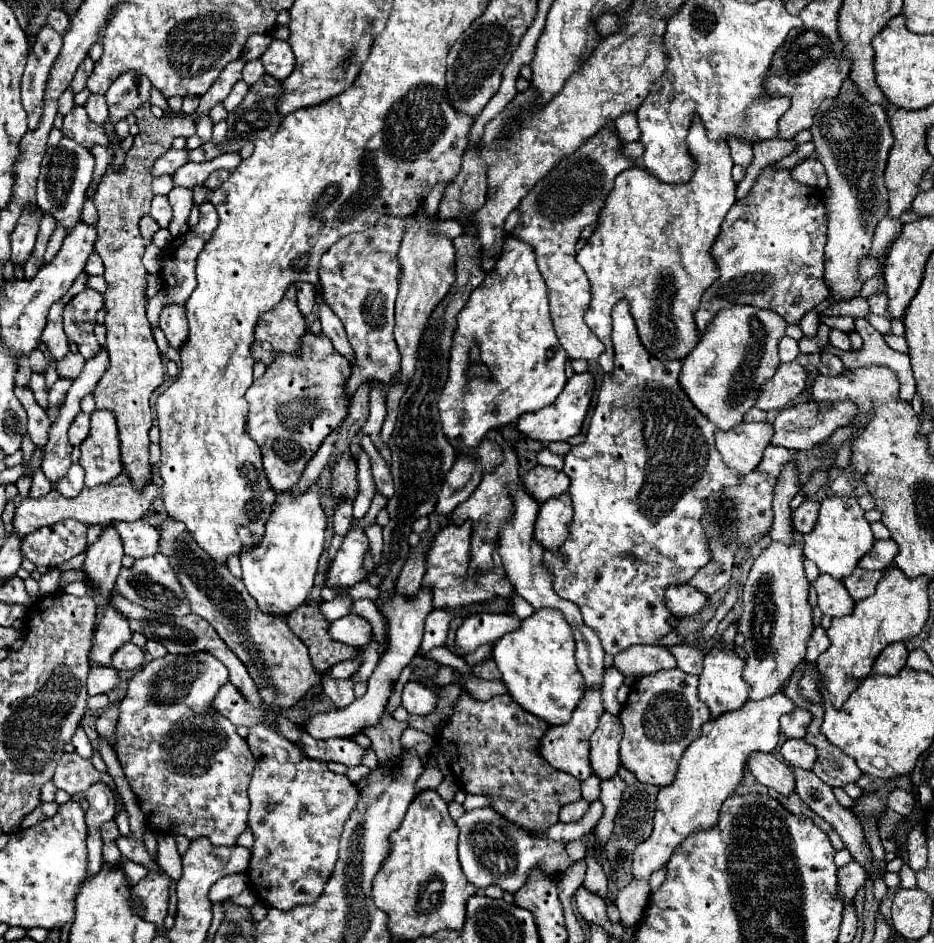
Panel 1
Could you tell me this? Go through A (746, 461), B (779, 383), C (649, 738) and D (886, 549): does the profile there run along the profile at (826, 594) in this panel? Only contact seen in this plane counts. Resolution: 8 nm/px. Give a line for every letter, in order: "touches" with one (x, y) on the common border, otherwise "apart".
A: apart
B: apart
C: apart
D: apart

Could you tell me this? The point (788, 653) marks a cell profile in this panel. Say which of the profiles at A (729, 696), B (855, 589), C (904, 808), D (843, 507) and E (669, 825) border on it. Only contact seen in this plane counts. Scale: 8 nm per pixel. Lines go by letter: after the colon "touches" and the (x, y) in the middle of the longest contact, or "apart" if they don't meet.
A: touches (744, 679)
B: apart
C: apart
D: touches (803, 546)
E: touches (766, 696)

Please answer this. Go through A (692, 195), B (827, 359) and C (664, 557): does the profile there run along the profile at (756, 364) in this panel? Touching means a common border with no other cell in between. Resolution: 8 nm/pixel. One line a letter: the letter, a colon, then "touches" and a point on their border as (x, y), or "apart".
A: touches (693, 348)
B: apart
C: touches (690, 398)

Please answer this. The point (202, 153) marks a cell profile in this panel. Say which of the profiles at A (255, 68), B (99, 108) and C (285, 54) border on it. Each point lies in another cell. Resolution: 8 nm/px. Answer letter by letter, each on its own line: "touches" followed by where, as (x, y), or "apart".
A: touches (258, 80)
B: apart
C: touches (274, 77)

